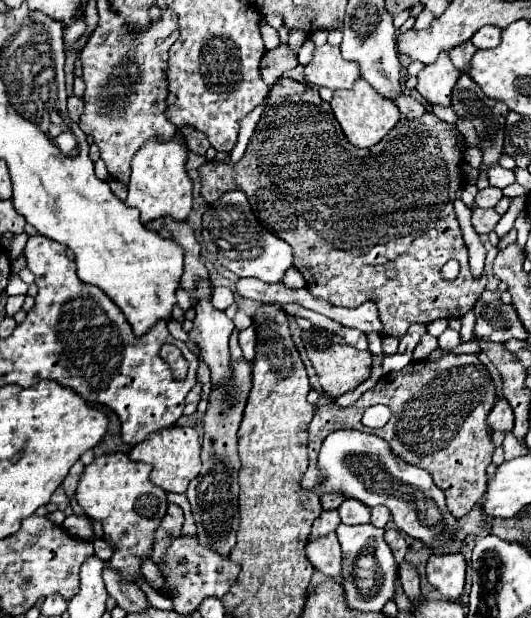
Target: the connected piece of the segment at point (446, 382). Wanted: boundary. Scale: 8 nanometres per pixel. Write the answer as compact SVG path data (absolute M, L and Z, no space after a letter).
M443 353L441 359L437 361L413 361L401 371L391 371L383 375L377 385L361 395L353 405L349 407L339 407L335 403L321 405L309 425L309 469L301 481L303 489L315 489L315 483L319 483L319 467L317 467L317 457L319 457L319 447L323 439L339 429L357 429L365 431L367 427L361 423L361 415L365 413L367 407L383 403L391 409L393 417L383 429L371 429L369 433L385 439L391 445L391 451L401 457L403 461L421 467L431 473L435 485L443 489L447 497L447 509L455 517L465 517L477 501L481 501L483 491L487 489L487 465L491 463L495 445L491 441L491 429L487 425L487 415L495 405L495 385L493 379L487 371L487 367L479 361L477 355L453 355L453 353Z

